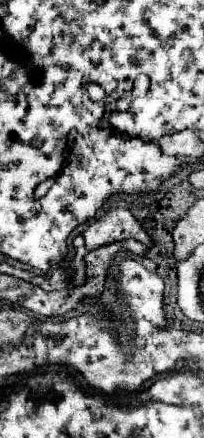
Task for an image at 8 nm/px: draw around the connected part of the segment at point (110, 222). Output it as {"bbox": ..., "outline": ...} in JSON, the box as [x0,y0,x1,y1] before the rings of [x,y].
{"bbox":[83,208,153,250],"outline":[[[113,208],[111,212],[107,212],[105,218],[93,222],[85,230],[83,238],[85,238],[87,250],[97,250],[105,244],[127,240],[127,238],[153,246],[153,240],[149,238],[149,234],[139,226],[139,222],[133,218],[133,214],[125,208]]]}

